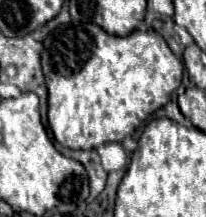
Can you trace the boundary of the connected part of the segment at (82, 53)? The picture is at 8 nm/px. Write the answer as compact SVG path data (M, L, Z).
M63 24L43 42L41 66L49 90L47 122L59 144L73 150L91 150L105 142L121 142L155 110L171 100L183 76L183 64L155 30L135 30L129 36L111 36L97 24Z

